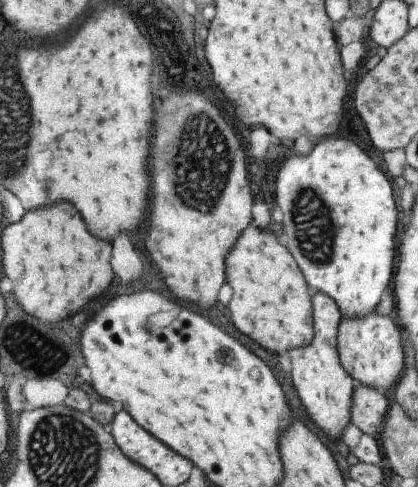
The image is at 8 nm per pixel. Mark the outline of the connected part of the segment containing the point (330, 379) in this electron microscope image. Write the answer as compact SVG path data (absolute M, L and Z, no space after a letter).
M313 293L314 325L316 336L307 348L297 348L289 351L292 364L292 383L298 397L314 424L325 433L330 441L341 438L345 427L350 421L350 408L353 404L353 381L345 373L339 363L336 350L336 335L340 322L340 310L336 302L328 295Z

